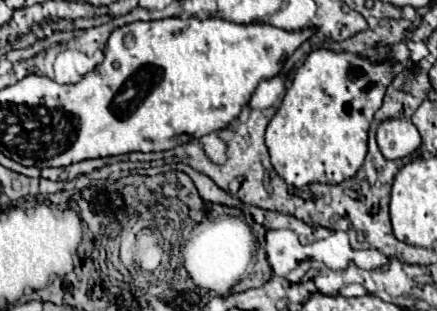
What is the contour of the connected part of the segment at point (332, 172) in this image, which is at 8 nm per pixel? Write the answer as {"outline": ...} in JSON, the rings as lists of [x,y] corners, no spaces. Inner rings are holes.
{"outline":[[[404,44],[390,46],[388,58],[384,62],[374,62],[356,52],[332,52],[326,48],[314,50],[306,62],[296,70],[292,86],[288,88],[280,108],[266,130],[266,146],[274,170],[292,186],[302,188],[312,182],[340,184],[342,180],[354,176],[364,162],[368,150],[368,128],[374,120],[376,110],[382,106],[384,94],[392,84],[392,72],[396,64],[406,64],[410,52]]]}

